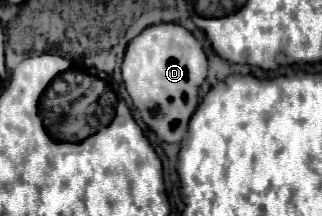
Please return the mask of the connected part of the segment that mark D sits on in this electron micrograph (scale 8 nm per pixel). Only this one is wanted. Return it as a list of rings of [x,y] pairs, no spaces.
[[[157,24],[157,26],[145,28],[139,36],[135,36],[129,42],[125,58],[123,58],[123,82],[125,82],[127,94],[131,96],[133,108],[137,110],[143,124],[151,132],[155,132],[157,138],[163,142],[183,140],[189,118],[193,116],[193,110],[197,108],[197,88],[205,80],[205,76],[207,76],[207,56],[203,48],[191,36],[191,32],[187,32],[183,26],[177,26],[177,24]]]

